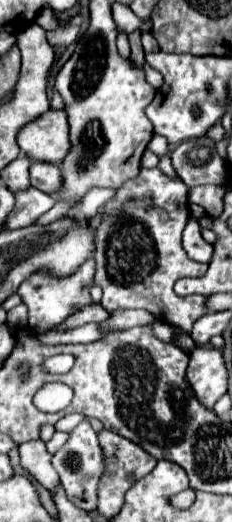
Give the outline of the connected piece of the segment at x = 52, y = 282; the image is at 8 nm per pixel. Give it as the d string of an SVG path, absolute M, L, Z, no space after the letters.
M91 256L89 260L85 260L85 264L81 264L81 268L77 268L75 274L63 278L47 274L45 270L29 276L29 280L25 280L21 288L17 288L21 302L29 308L29 326L37 332L47 332L55 324L61 324L71 314L71 306L79 302L79 290L83 290L85 284L89 286L93 282L93 272L95 272L95 260Z

